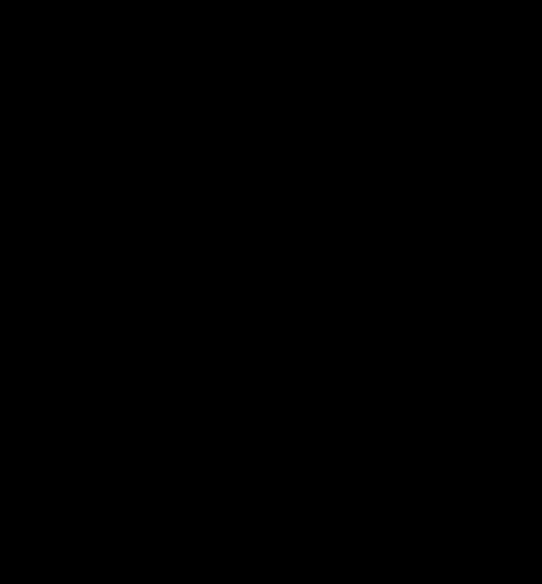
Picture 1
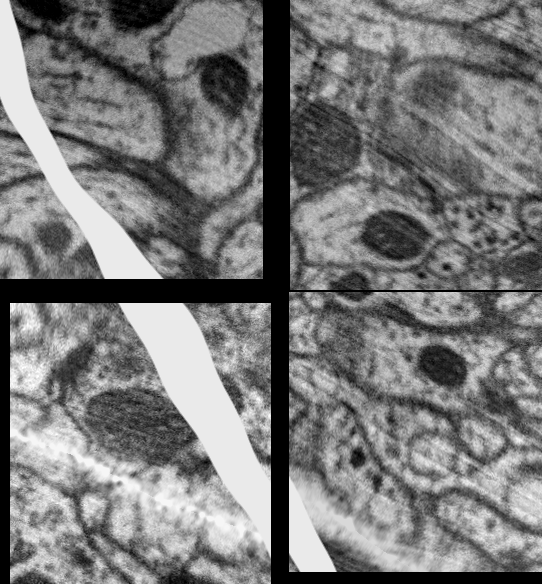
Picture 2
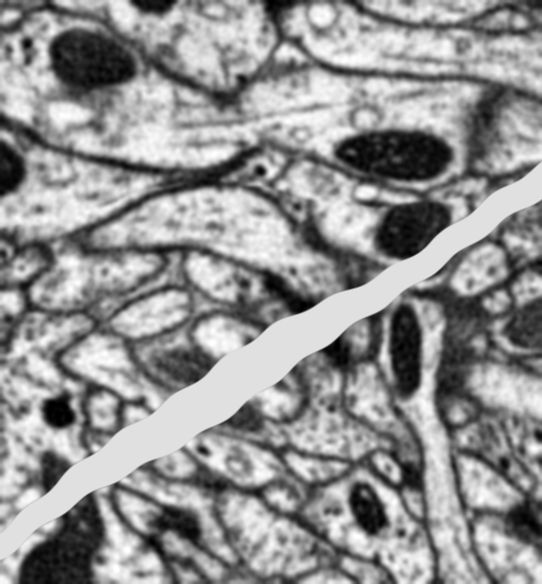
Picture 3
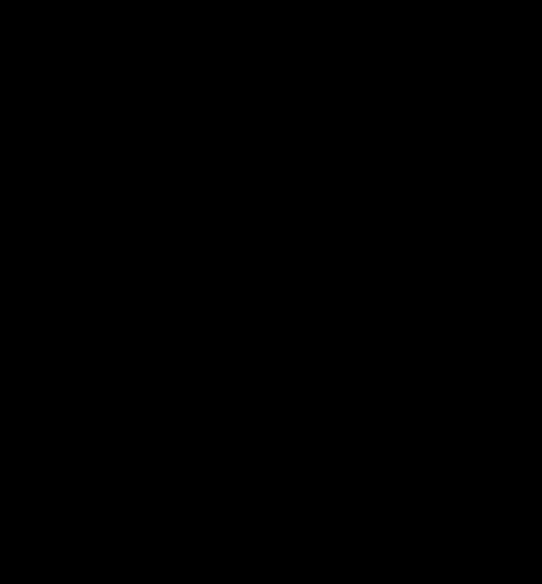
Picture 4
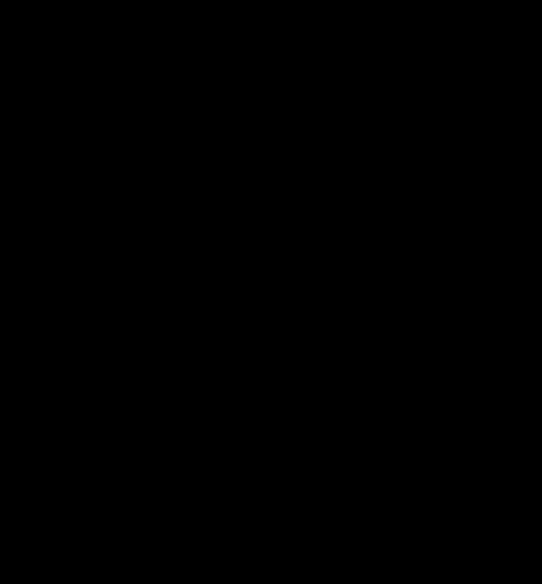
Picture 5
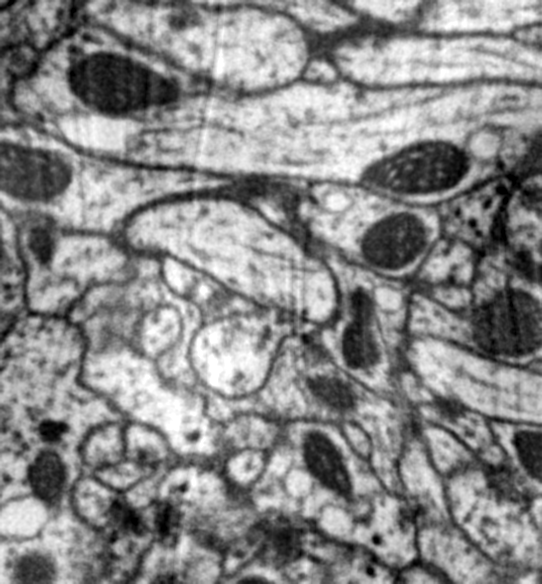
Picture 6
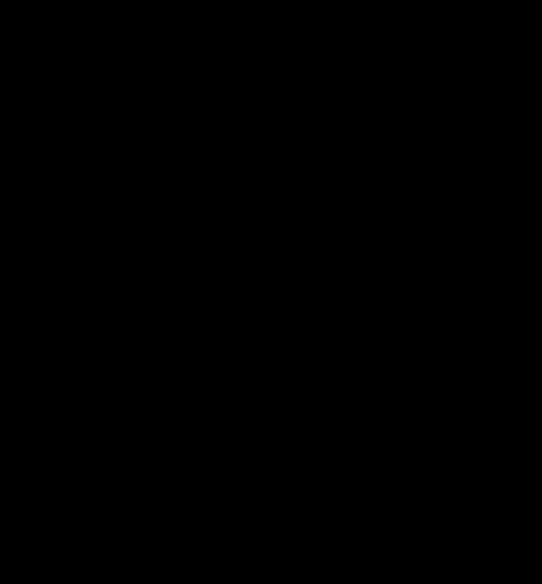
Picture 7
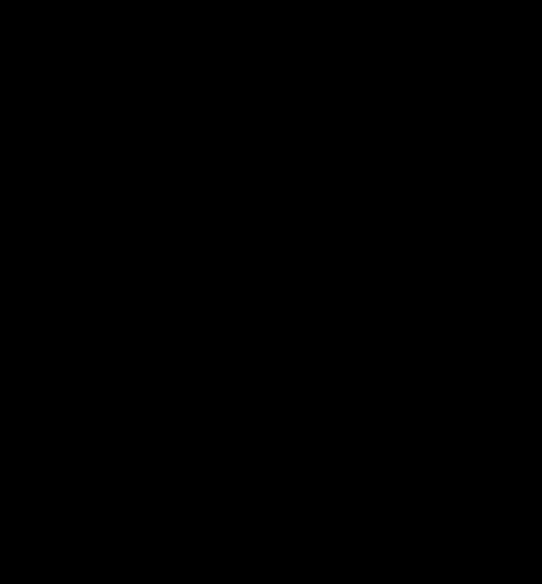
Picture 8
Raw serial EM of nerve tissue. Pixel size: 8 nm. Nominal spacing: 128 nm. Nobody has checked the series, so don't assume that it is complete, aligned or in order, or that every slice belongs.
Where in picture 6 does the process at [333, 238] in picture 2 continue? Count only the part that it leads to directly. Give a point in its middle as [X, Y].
[372, 232]

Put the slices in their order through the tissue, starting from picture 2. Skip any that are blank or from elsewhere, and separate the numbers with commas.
2, 3, 6

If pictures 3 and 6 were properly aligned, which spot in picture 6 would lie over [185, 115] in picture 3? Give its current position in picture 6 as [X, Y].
[202, 131]

